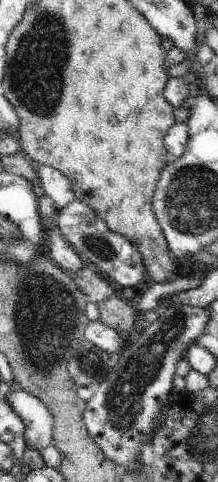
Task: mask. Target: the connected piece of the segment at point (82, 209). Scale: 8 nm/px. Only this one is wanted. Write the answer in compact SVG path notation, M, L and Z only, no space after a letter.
M75 198L57 215L57 226L65 240L77 250L84 261L98 271L102 271L122 287L135 287L146 280L143 255L126 236L112 231L86 202Z

